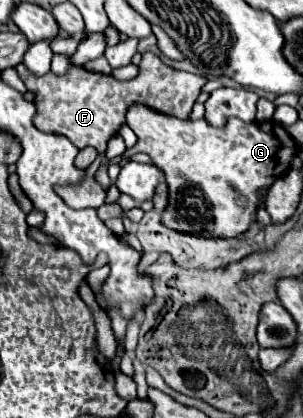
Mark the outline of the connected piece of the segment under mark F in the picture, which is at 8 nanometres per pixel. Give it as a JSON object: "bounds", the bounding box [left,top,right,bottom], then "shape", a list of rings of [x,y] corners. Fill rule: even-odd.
{"bounds":[16,52,208,154],"shape":[[[152,52],[142,54],[142,60],[138,64],[138,76],[128,82],[118,82],[112,76],[90,72],[86,68],[72,68],[62,76],[54,72],[46,72],[44,76],[34,76],[24,64],[16,66],[16,70],[26,88],[36,96],[34,98],[36,128],[48,134],[66,136],[78,150],[92,146],[100,154],[106,152],[108,140],[118,134],[122,124],[126,124],[126,112],[130,110],[130,106],[144,104],[152,110],[158,110],[160,114],[188,120],[192,106],[200,96],[202,86],[208,82],[204,76],[180,72],[166,66]]]}

